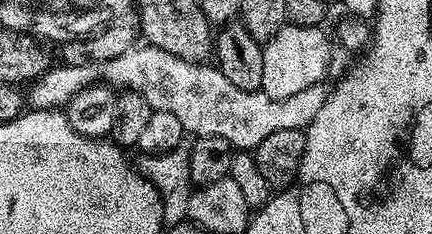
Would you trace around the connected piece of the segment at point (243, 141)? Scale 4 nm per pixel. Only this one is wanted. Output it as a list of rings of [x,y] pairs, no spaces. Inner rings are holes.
[[[134,46],[129,52],[124,52],[119,58],[105,62],[82,62],[79,64],[62,63],[61,68],[50,67],[49,71],[38,76],[27,88],[27,104],[33,110],[61,110],[68,105],[71,97],[85,88],[89,84],[96,84],[102,80],[108,82],[114,89],[125,89],[131,92],[143,94],[147,102],[154,110],[175,114],[179,122],[183,122],[186,133],[198,136],[218,136],[227,138],[227,142],[232,144],[237,150],[256,150],[259,142],[270,134],[277,133],[278,130],[306,129],[309,123],[323,110],[323,104],[327,97],[327,88],[324,83],[309,86],[307,90],[301,90],[299,94],[291,94],[291,98],[271,98],[263,91],[248,92],[239,90],[239,86],[233,85],[228,78],[223,78],[223,74],[215,66],[208,63],[192,64],[183,58],[175,58],[175,54],[167,54],[167,50],[159,50],[152,46]]]

